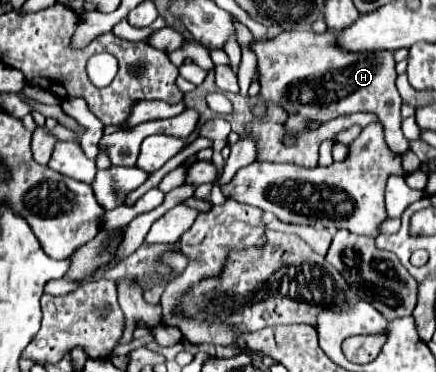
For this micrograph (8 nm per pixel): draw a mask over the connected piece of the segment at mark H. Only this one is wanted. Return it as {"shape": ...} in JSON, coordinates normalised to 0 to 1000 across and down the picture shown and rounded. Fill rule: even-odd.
{"shape":[[[663,81],[626,102],[580,108],[571,134],[589,151],[599,226],[594,274],[576,296],[580,312],[608,312],[617,274],[644,285],[658,301],[649,382],[677,392],[681,366],[709,349],[709,328],[745,333],[778,306],[856,301],[883,344],[892,403],[906,414],[933,409],[938,382],[920,355],[920,258],[906,237],[901,145],[888,134],[860,134],[860,145],[782,145],[771,110],[757,86],[722,91],[713,81]]]}

